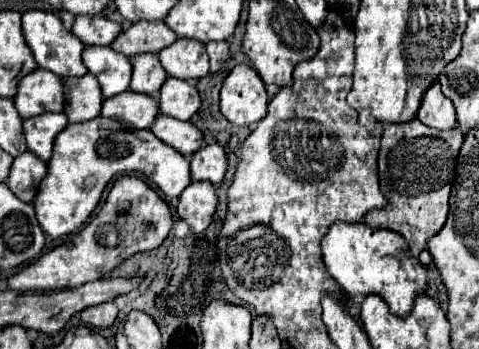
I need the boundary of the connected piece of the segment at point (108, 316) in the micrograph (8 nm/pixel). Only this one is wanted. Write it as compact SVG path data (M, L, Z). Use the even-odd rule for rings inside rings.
M114 302L98 304L94 308L86 308L86 312L80 312L80 318L94 328L110 328L116 316L118 316L118 308Z

